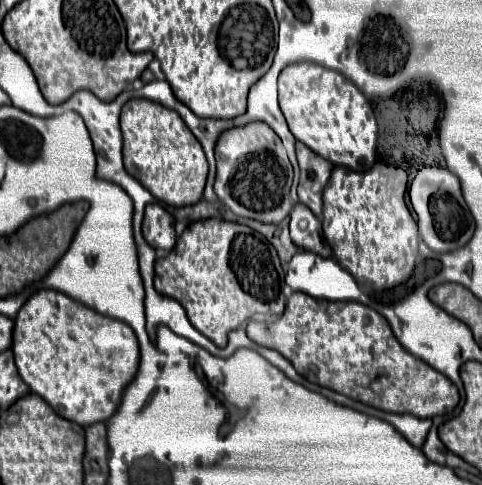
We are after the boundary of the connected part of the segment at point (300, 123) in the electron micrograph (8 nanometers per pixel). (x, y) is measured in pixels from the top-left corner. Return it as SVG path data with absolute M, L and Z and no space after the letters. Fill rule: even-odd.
M293 63L279 75L279 105L297 141L339 167L367 171L375 163L377 121L365 95L337 71L315 63Z

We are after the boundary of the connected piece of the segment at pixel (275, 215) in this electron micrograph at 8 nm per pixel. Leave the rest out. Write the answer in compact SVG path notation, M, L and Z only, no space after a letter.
M247 123L221 133L217 147L217 179L215 193L225 207L235 215L255 219L261 223L281 223L293 209L289 189L293 181L293 169L281 139L267 127L267 123Z

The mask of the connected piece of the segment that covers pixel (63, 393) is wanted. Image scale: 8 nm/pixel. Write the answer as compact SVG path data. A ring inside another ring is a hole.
M51 289L37 291L21 307L15 317L11 349L29 389L43 397L57 415L81 427L109 421L139 367L137 335L127 323L99 315Z

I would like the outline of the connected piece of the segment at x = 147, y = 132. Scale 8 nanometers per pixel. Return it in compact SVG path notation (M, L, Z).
M131 99L123 105L121 111L121 131L125 169L143 187L147 187L155 199L173 207L195 205L201 201L209 165L201 143L183 123L177 111L167 109L155 101Z

